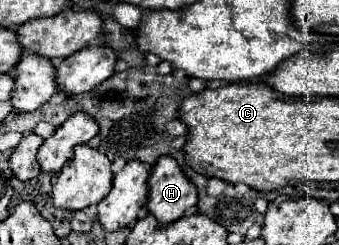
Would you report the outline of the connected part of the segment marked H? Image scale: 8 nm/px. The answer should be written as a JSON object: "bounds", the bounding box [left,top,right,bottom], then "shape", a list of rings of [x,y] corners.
{"bounds":[146,155,198,225],"shape":[[[170,155],[156,161],[148,185],[150,195],[146,207],[162,225],[180,219],[198,201],[196,185],[184,175],[178,161]]]}

